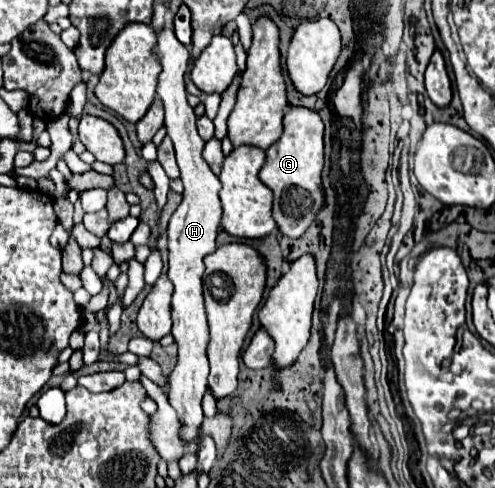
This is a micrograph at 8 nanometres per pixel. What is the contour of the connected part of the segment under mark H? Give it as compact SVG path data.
M163 30L157 34L157 48L155 52L161 56L163 72L159 76L159 88L157 94L165 106L165 128L167 136L173 140L177 164L181 170L181 182L185 186L183 200L175 214L171 216L167 234L169 234L169 278L175 284L173 300L171 300L171 314L173 314L173 336L179 344L179 356L177 366L173 368L169 376L169 404L175 408L177 418L181 422L181 440L183 442L199 442L201 438L201 424L203 424L203 410L201 410L201 398L207 390L207 376L209 376L209 362L205 356L207 348L207 316L203 306L203 274L205 264L203 258L211 252L215 252L215 236L221 220L221 202L219 202L219 190L221 182L211 172L207 162L203 160L201 152L205 142L197 134L197 116L193 114L193 108L187 104L187 92L185 92L185 72L189 62L189 50L175 38L173 30Z

